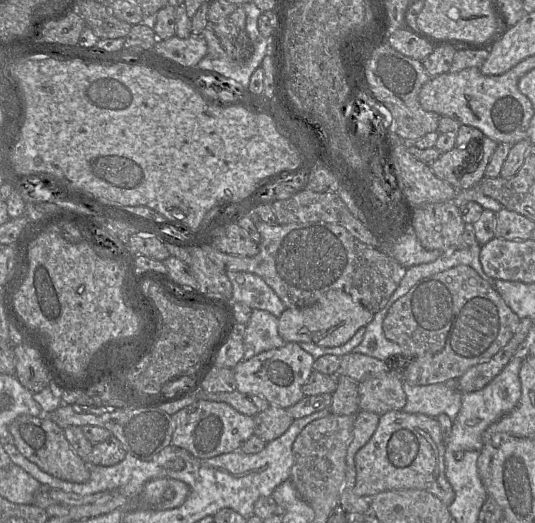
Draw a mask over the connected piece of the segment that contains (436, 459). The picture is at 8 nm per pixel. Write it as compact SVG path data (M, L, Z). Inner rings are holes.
M402 410L379 415L374 434L354 457L354 493L372 498L388 490L419 489L433 494L449 507L455 492L445 475L445 449L436 418L419 413L410 414Z

